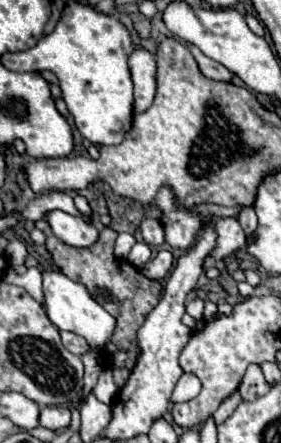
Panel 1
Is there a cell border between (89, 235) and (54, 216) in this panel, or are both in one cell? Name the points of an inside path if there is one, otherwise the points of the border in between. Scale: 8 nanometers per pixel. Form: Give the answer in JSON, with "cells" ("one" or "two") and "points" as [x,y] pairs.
{"cells":"one","points":[[89,232]]}

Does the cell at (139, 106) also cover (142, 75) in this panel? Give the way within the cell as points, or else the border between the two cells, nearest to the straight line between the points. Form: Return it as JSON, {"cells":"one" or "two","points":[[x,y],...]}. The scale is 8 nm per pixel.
{"cells":"one","points":[[147,101]]}

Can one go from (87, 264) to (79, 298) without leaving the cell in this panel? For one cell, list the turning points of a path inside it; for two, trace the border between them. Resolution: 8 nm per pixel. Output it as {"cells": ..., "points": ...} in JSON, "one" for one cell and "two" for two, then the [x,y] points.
{"cells":"two","points":[[58,269],[65,276],[71,278],[71,280],[85,284],[93,300],[98,302],[109,314],[116,318],[115,331],[104,347]]}

